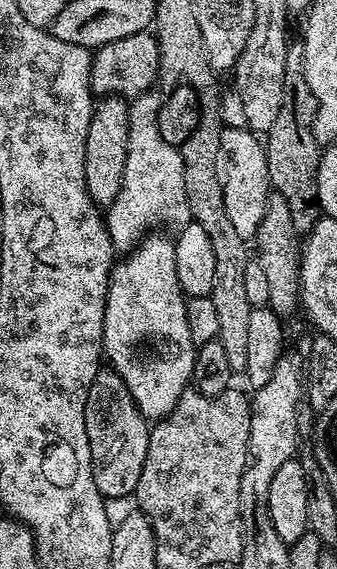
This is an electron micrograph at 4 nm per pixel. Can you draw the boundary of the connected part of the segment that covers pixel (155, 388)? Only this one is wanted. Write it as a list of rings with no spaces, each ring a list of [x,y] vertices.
[[[169,239],[158,240],[156,242],[147,241],[136,253],[133,253],[127,262],[119,261],[115,265],[110,279],[110,295],[106,297],[106,312],[104,314],[104,332],[102,333],[102,349],[107,359],[112,358],[111,365],[118,370],[119,374],[125,379],[127,386],[133,392],[135,402],[139,409],[146,415],[147,419],[158,420],[167,413],[178,400],[181,390],[185,387],[184,383],[194,375],[194,364],[196,361],[196,347],[192,336],[188,332],[185,299],[181,290],[178,289],[178,277],[176,276],[176,260],[174,259],[174,243]]]

